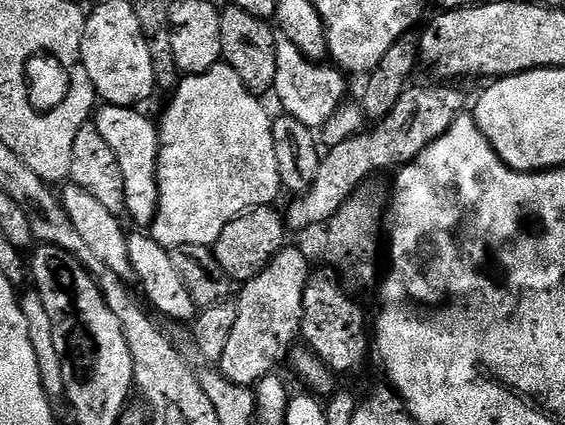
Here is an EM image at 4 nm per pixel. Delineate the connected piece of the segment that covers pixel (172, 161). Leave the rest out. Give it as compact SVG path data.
M218 64L202 74L186 74L178 81L177 89L172 91L169 107L165 110L161 122L159 118L159 145L157 147L157 193L155 201L157 214L153 218L151 236L159 245L166 248L179 246L204 246L211 248L219 240L219 232L231 224L240 214L254 210L257 206L267 206L276 203L277 194L282 193L279 180L279 160L275 160L275 140L273 139L273 123L271 114L261 107L261 102L256 93L245 85L245 81L238 76L230 66Z

